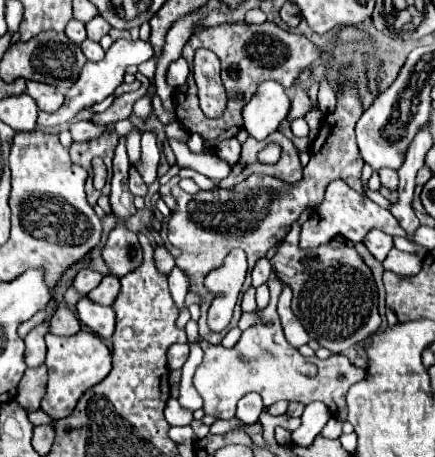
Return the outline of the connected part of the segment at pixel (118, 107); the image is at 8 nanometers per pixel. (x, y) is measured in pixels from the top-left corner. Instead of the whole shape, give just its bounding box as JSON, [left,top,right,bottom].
[93,73,149,125]

